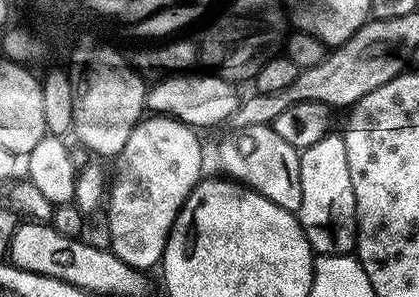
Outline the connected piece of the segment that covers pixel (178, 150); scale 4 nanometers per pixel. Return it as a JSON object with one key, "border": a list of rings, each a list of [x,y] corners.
{"border":[[[148,115],[132,129],[132,134],[113,160],[114,175],[111,174],[106,196],[110,239],[108,247],[121,262],[133,269],[150,271],[153,266],[155,268],[161,264],[171,227],[174,226],[188,195],[203,178],[204,153],[197,136],[199,134],[191,126],[174,117]]]}

